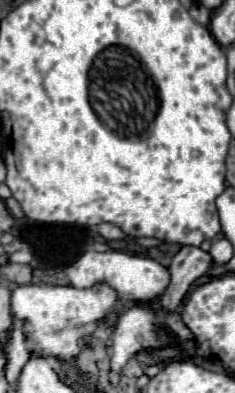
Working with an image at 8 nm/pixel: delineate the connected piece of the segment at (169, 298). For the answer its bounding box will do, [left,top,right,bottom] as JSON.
[160,247,210,313]

